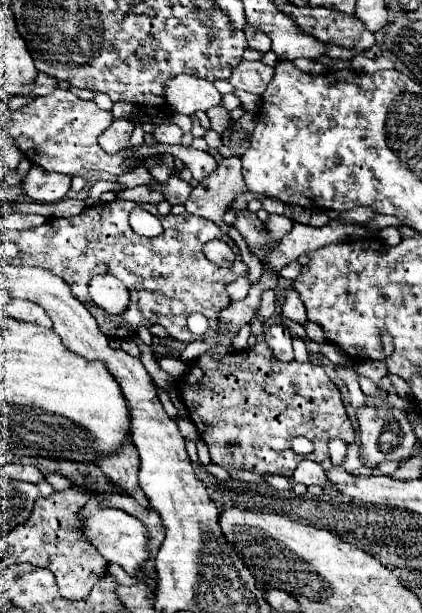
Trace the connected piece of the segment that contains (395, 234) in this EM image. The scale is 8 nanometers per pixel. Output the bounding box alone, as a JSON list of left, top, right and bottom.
[379,226,401,245]

